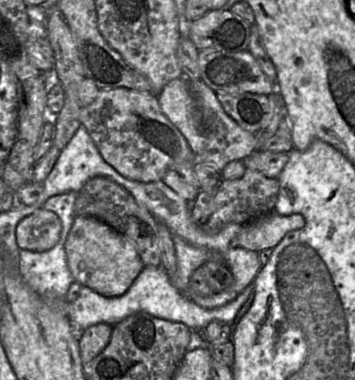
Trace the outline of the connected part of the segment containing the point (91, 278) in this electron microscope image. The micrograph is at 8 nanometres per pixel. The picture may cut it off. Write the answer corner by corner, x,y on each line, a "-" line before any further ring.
93,216
75,218
67,236
65,251
75,281
107,297
123,295
145,266
129,238

